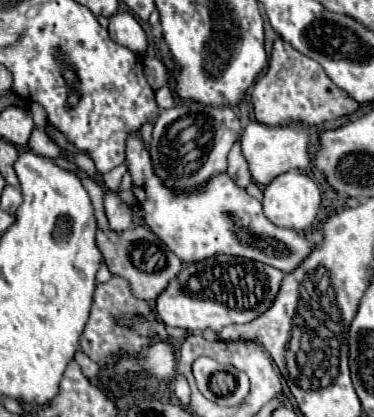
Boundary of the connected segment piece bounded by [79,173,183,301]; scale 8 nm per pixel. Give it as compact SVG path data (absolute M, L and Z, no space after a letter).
M79 173L83 185L87 187L93 207L95 207L95 217L97 217L97 243L99 249L103 253L105 265L109 267L109 271L113 275L119 275L123 279L129 281L131 293L137 299L143 301L153 301L171 279L175 279L175 275L181 271L183 263L177 255L171 255L171 251L167 251L167 245L147 227L147 225L137 225L133 229L127 231L113 231L109 227L107 215L105 215L105 207L103 207L103 195L105 191L101 189L101 185L97 185L93 179L89 179L85 173Z

